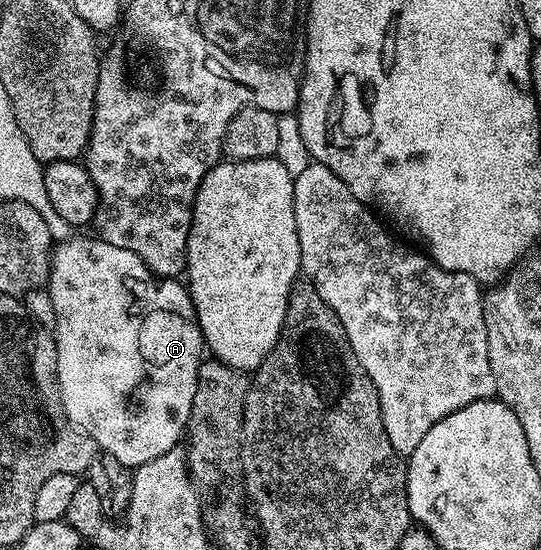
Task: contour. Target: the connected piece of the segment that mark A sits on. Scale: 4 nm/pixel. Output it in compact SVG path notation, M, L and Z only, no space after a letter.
M98 236L92 238L73 237L64 240L52 251L52 272L48 277L47 292L50 300L54 300L54 316L56 324L54 337L56 340L56 355L58 356L58 384L60 395L64 401L64 411L73 426L83 430L93 440L103 453L114 456L124 466L135 468L150 460L158 460L175 446L181 445L188 428L188 417L194 404L194 392L198 384L198 368L205 353L204 335L200 333L200 325L196 322L196 310L192 307L192 295L183 281L164 282L159 286L149 263L143 257L139 258L137 251L132 248L118 248L109 242L103 242Z

